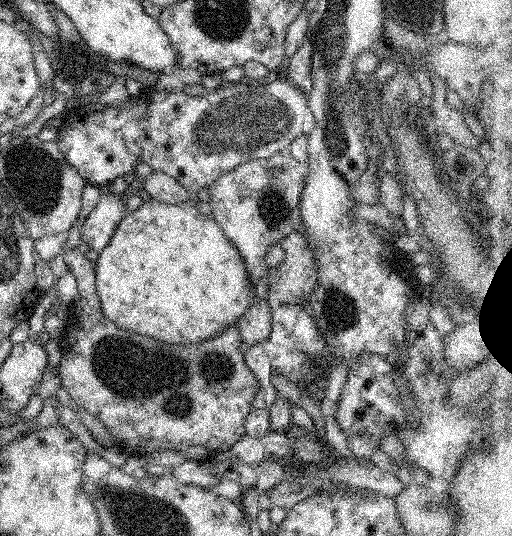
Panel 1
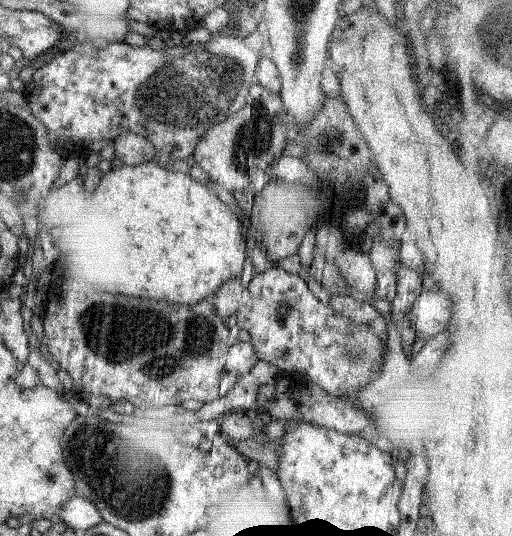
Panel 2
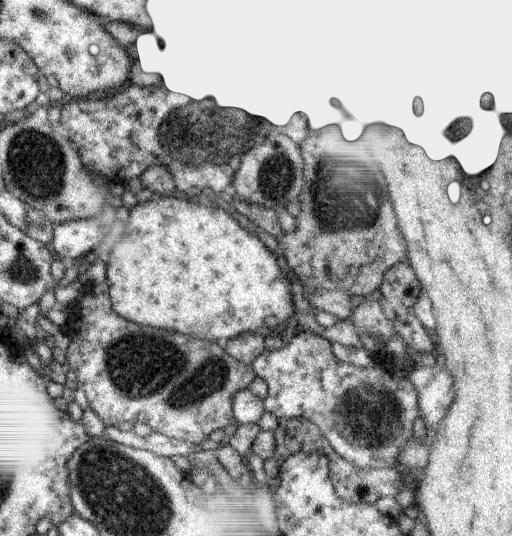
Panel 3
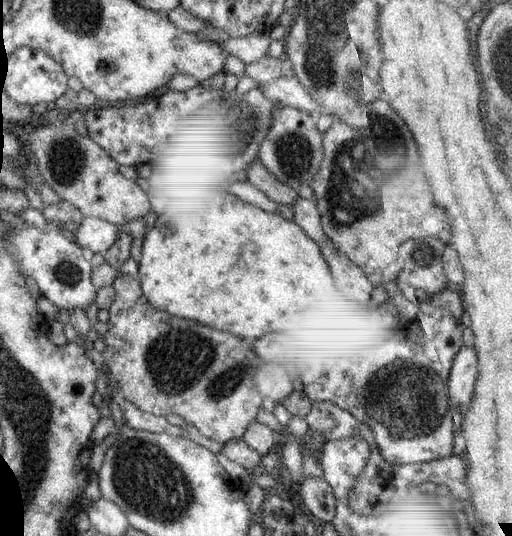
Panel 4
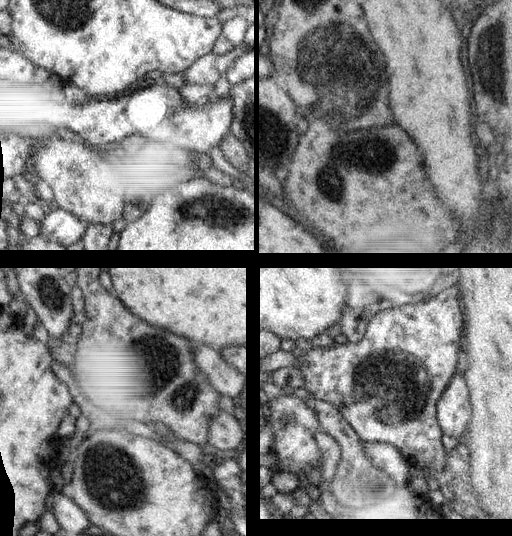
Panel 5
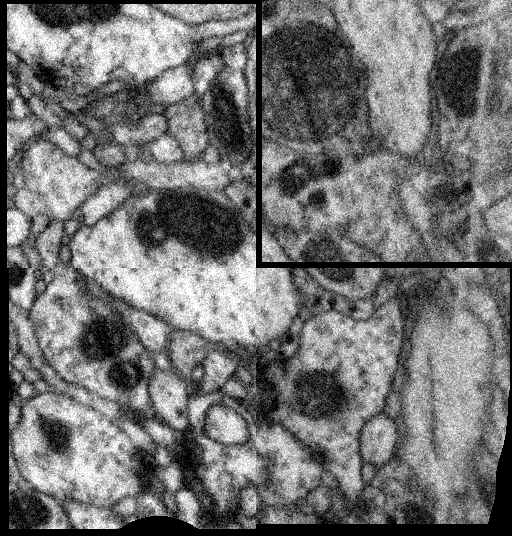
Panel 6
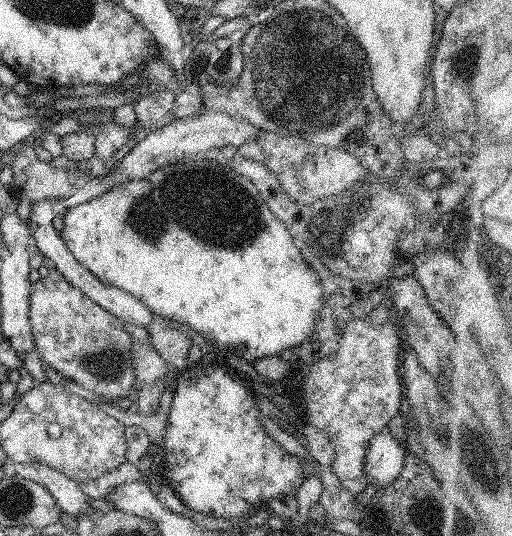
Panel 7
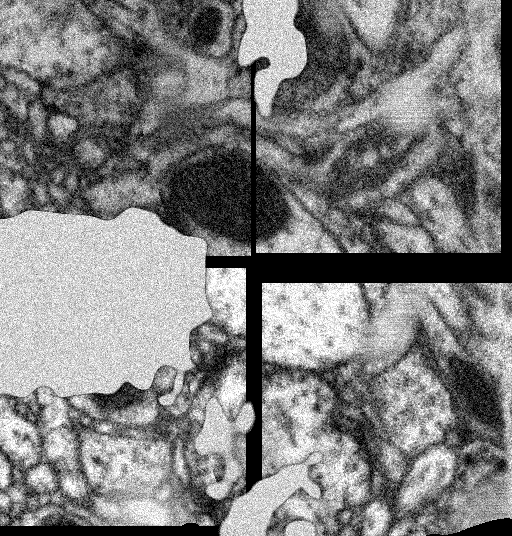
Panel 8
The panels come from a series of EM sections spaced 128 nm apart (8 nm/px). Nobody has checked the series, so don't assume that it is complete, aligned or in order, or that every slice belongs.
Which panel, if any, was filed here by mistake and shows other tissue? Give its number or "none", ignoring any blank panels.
none

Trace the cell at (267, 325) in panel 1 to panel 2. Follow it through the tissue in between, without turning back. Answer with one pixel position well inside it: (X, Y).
(233, 295)

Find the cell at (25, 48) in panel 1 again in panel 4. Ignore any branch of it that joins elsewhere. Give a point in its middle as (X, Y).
(30, 77)

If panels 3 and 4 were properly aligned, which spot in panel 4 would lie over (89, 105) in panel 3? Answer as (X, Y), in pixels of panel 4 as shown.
(118, 98)

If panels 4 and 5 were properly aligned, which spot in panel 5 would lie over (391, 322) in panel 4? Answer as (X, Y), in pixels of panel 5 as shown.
(378, 309)

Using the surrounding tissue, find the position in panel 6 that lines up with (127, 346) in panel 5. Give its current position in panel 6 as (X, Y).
(88, 314)

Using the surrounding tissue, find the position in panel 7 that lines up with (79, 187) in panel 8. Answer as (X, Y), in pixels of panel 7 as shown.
(48, 177)

